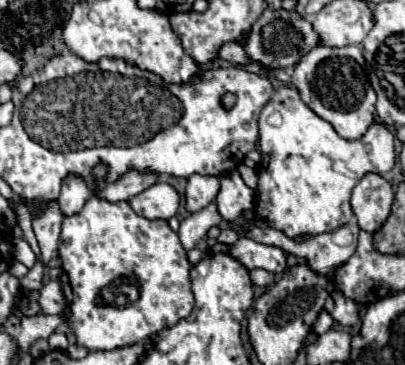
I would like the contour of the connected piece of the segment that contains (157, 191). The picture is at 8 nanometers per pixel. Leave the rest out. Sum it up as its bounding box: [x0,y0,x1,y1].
[129,183,179,219]

